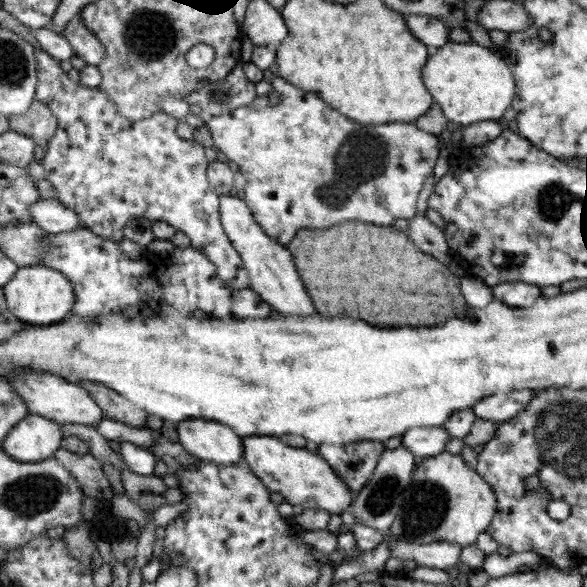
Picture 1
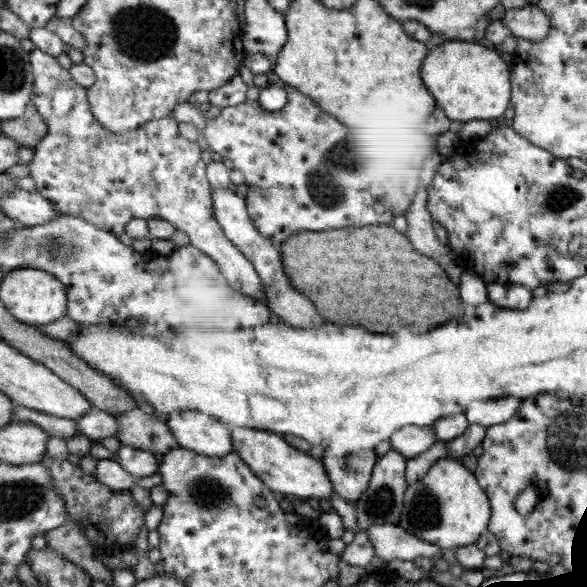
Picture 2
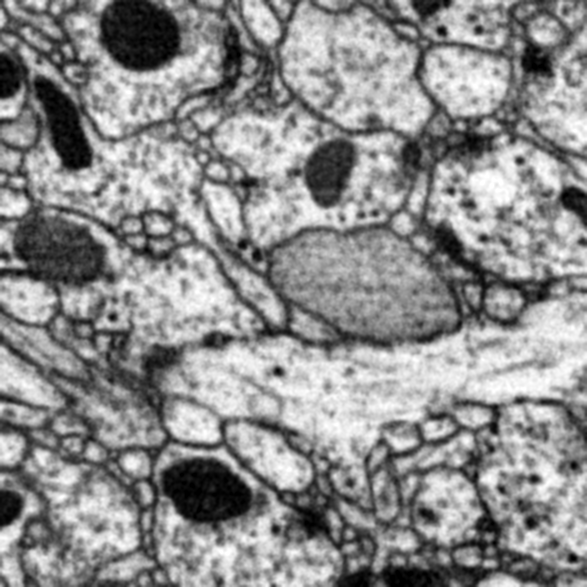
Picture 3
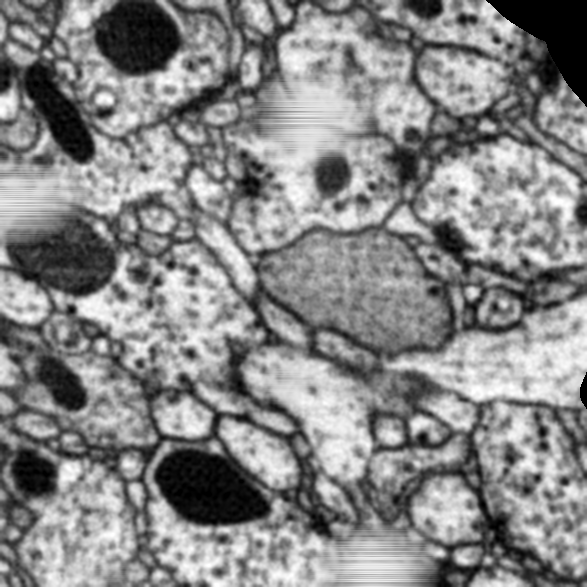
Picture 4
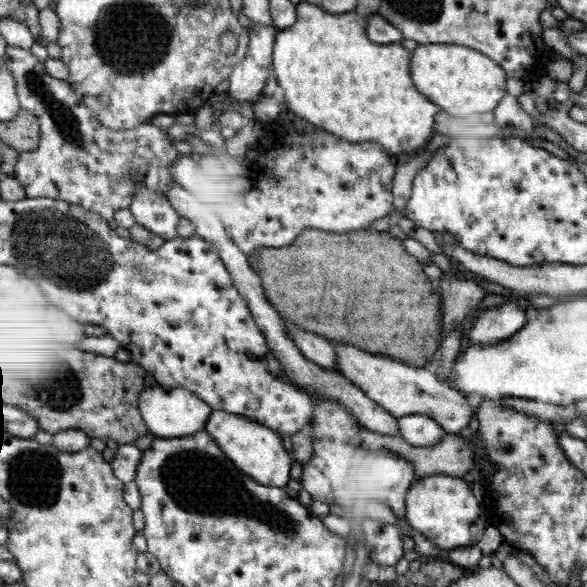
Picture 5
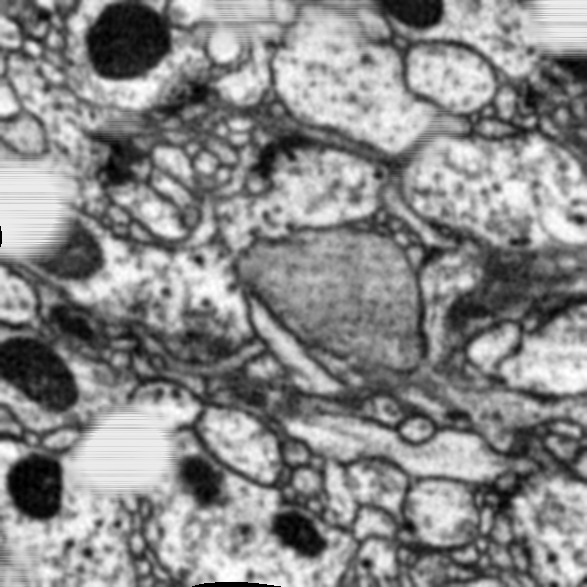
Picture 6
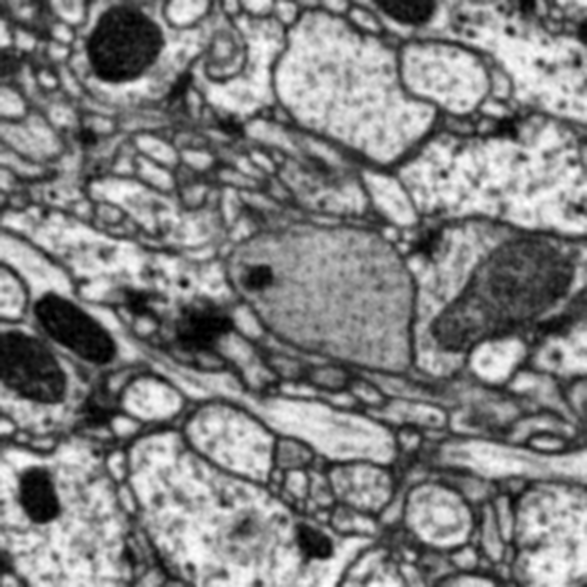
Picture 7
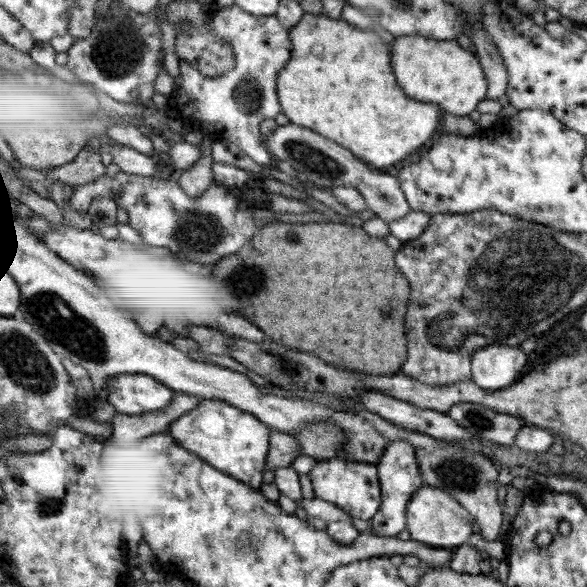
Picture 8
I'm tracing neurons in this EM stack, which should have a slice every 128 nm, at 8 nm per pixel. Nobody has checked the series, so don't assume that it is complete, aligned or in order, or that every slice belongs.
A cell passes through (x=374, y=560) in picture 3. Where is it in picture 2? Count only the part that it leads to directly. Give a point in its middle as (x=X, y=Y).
(x=390, y=543)

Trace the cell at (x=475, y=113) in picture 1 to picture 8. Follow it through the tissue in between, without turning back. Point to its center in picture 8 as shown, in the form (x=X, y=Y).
(x=439, y=72)

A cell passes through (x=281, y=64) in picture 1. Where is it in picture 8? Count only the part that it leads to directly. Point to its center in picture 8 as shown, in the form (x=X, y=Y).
(x=339, y=82)

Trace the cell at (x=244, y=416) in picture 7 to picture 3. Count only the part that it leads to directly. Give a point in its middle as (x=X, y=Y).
(x=266, y=450)

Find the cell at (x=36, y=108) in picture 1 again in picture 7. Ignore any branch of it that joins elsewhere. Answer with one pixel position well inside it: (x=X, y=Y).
(x=34, y=139)

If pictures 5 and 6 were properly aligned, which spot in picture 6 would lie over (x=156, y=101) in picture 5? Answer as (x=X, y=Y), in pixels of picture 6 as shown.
(x=156, y=101)

